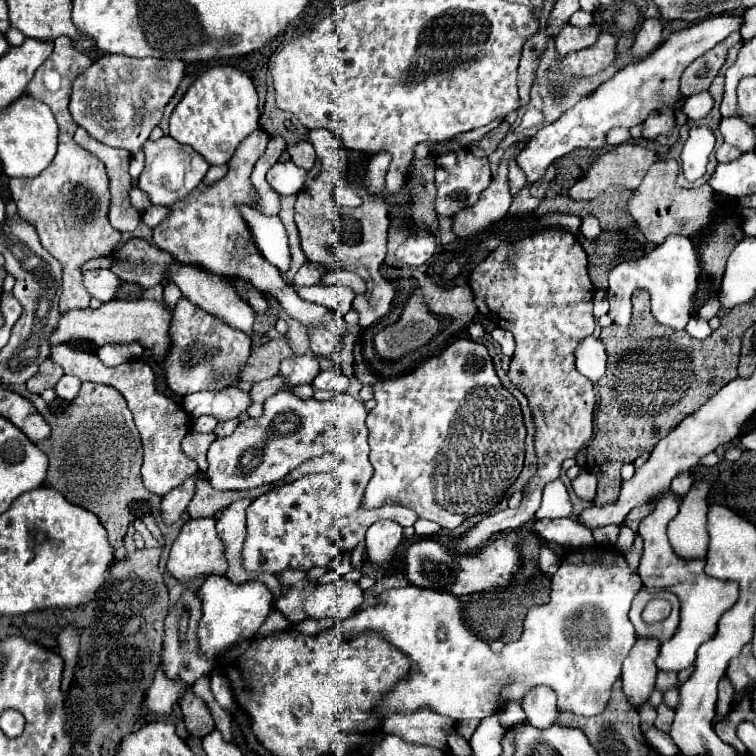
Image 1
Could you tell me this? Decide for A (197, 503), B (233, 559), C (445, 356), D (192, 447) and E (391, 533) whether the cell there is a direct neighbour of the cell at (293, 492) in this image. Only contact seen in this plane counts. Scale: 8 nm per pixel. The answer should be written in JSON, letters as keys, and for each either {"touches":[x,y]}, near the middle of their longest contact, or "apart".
{"A":{"touches":[236,489]},"B":{"touches":[244,541]},"C":{"touches":[373,474]},"D":{"touches":[207,458]},"E":{"touches":[380,519]}}

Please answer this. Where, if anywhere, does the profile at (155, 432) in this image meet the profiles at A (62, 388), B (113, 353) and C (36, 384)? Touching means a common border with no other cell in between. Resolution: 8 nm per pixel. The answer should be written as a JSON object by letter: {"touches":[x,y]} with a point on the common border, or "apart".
{"A":{"touches":[74,376]},"B":{"touches":[114,365]},"C":{"touches":[57,365]}}

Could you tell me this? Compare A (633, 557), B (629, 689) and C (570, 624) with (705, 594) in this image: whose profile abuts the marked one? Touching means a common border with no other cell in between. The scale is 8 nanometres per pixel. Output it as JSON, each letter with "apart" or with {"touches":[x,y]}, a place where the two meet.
{"A":{"touches":[642,549]},"B":{"touches":[656,657]},"C":{"touches":[638,578]}}

